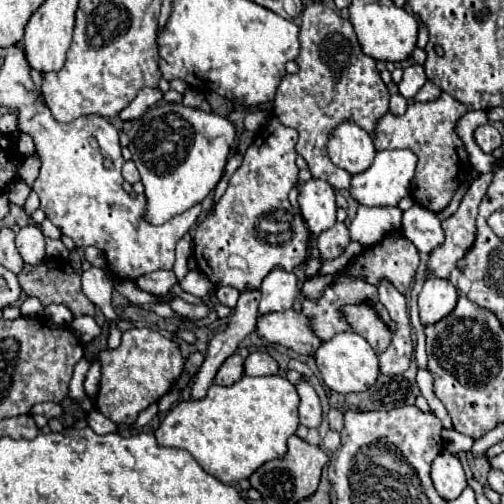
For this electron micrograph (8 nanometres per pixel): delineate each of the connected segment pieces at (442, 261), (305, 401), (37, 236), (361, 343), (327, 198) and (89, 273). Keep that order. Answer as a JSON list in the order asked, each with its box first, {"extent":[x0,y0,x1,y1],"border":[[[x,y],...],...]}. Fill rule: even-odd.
[{"extent":[427,172,493,278],"border":[[[491,172],[479,174],[479,178],[473,180],[471,186],[469,186],[469,190],[465,192],[465,196],[463,196],[463,200],[461,200],[457,212],[455,212],[453,216],[449,216],[447,220],[441,222],[441,224],[443,224],[443,232],[445,232],[445,240],[443,240],[443,244],[439,244],[439,248],[435,248],[435,252],[431,252],[431,256],[429,256],[429,260],[427,260],[427,270],[429,270],[433,276],[437,276],[437,278],[449,278],[451,270],[455,268],[455,264],[457,264],[457,262],[465,256],[465,252],[473,246],[477,208],[479,208],[483,196],[485,196],[489,184],[491,184],[491,178],[493,178]]]},{"extent":[295,380,321,428],"border":[[[299,380],[295,384],[299,394],[299,420],[307,428],[317,428],[321,424],[321,404],[319,396],[307,380]]]},{"extent":[17,224,45,264],"border":[[[37,224],[17,230],[17,248],[25,264],[41,264],[45,260],[45,236]]]},{"extent":[313,332,379,392],"border":[[[339,332],[331,340],[323,342],[317,352],[313,354],[321,380],[325,382],[327,388],[335,392],[363,392],[371,388],[379,376],[379,364],[377,364],[377,354],[371,350],[369,342],[355,334],[355,332]]]},{"extent":[299,178,335,238],"border":[[[311,178],[309,182],[299,186],[299,206],[301,214],[313,232],[313,238],[317,238],[323,230],[331,228],[335,224],[335,192],[329,182]]]},{"extent":[83,268,121,348],"border":[[[89,268],[83,272],[83,292],[89,300],[93,300],[105,318],[111,324],[109,334],[109,348],[117,348],[121,344],[121,330],[117,328],[117,314],[111,308],[111,292],[113,292],[113,280],[107,278],[103,268]]]}]

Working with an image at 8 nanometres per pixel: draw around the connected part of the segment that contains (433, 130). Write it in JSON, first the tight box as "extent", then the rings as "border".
{"extent":[373,94,469,212],"border":[[[441,94],[433,102],[425,102],[425,104],[413,102],[403,116],[393,116],[391,112],[387,112],[377,124],[373,136],[377,150],[409,148],[417,154],[419,164],[411,184],[411,196],[417,204],[429,208],[431,212],[439,212],[449,204],[451,196],[455,194],[461,182],[459,176],[463,178],[469,170],[467,150],[455,132],[455,124],[465,112],[467,112],[465,104],[457,102],[447,94]]]}

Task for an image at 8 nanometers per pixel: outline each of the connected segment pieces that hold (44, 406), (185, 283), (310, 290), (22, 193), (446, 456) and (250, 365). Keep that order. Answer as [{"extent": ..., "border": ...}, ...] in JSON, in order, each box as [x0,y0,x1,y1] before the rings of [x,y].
[{"extent":[31,402,63,418],"border":[[[41,402],[41,404],[35,404],[35,408],[31,408],[31,414],[43,414],[45,418],[57,418],[63,414],[63,408],[55,402]]]},{"extent":[181,270,216,297],"border":[[[197,270],[187,272],[187,276],[181,280],[181,288],[189,294],[195,294],[196,297],[204,297],[216,290],[216,286],[207,279],[207,276]]]},{"extent":[301,276,333,298],"border":[[[317,276],[317,278],[307,278],[303,282],[303,288],[301,288],[301,296],[303,298],[319,298],[321,292],[331,284],[333,276]]]},{"extent":[5,180,31,206],"border":[[[13,180],[13,182],[9,184],[5,196],[9,198],[9,202],[13,202],[13,204],[17,204],[17,206],[23,206],[25,200],[27,200],[27,196],[29,196],[29,192],[31,192],[31,188],[29,188],[25,182]]]},{"extent":[431,452,469,500],"border":[[[441,452],[431,466],[431,478],[435,490],[445,500],[455,500],[469,484],[465,470],[453,452]]]},{"extent":[245,352,279,376],"border":[[[251,352],[245,360],[245,376],[277,374],[279,366],[267,352]]]}]

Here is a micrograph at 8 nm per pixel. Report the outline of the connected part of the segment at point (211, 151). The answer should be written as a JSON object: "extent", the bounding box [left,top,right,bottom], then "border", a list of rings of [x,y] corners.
{"extent":[129,100,235,226],"border":[[[165,100],[137,118],[129,130],[129,150],[145,186],[145,220],[159,226],[203,202],[221,180],[233,138],[235,128],[227,118]]]}

